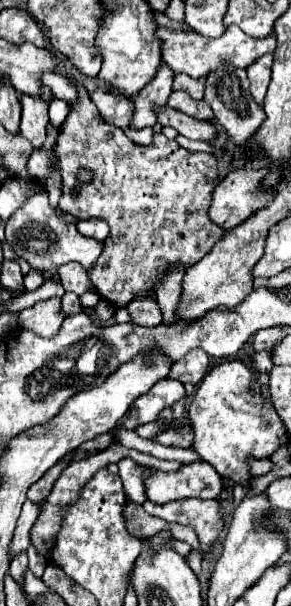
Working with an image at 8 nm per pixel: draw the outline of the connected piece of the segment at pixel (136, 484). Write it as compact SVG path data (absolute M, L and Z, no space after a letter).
M129 458L121 460L117 466L119 466L119 476L123 480L127 498L137 502L137 504L143 504L147 500L145 494L145 470L139 464L135 464L133 460L129 460Z

